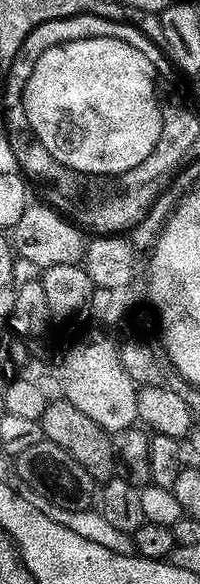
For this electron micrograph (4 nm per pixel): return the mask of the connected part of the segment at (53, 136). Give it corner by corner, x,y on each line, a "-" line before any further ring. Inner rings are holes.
115,38
72,40
47,50
41,55
39,62
35,62
35,66
29,75
29,81
25,84
24,98
27,122
31,122
31,130
37,135
38,142
43,146
47,146
49,153
63,166
67,166
76,172
88,172
90,176
116,177
118,174
130,172
132,168
139,166
143,162
143,158
147,158
147,154
151,154
151,150
155,150
155,146
159,142
161,104
159,99
157,100
156,83
158,84
158,81
154,77
151,62
147,62
147,58
143,58
143,54
139,54
139,50
127,46
127,42
119,42

